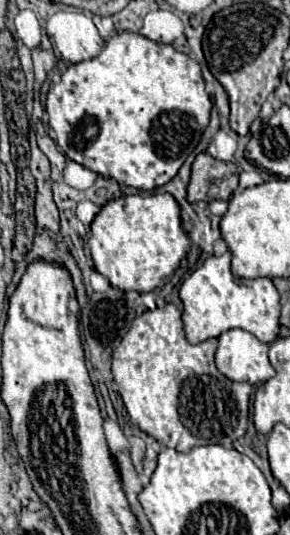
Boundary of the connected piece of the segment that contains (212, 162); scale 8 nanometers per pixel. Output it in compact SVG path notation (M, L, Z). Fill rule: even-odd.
M201 152L191 170L191 182L187 188L187 200L195 202L211 202L215 198L227 200L239 184L239 168L233 162L221 162Z

